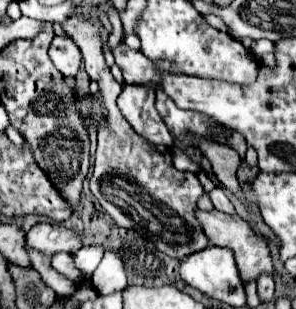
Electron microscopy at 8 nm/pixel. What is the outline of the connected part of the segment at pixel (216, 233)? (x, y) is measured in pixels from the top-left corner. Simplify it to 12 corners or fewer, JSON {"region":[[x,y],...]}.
{"region":[[197,211],[211,245],[235,253],[243,283],[277,275],[267,243],[239,215]]}

